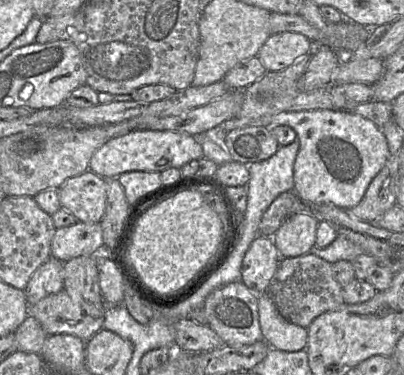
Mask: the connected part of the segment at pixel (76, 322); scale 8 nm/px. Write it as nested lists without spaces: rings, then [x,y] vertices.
[[[65,290],[49,295],[36,304],[28,305],[28,315],[38,320],[47,336],[55,334],[69,334],[88,341],[97,332],[103,329],[106,312],[106,302],[92,303],[89,301],[73,301]]]

